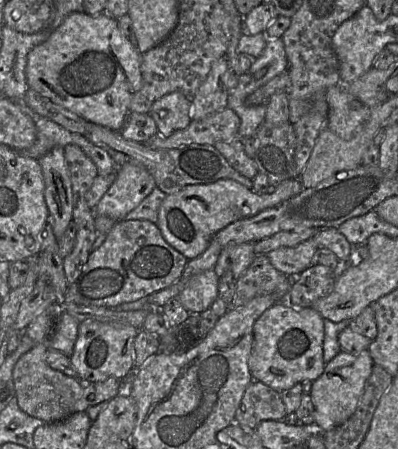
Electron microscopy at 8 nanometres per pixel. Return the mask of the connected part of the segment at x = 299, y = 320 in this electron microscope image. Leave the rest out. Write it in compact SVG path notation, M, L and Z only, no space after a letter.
M277 302L267 309L254 324L249 368L253 380L282 392L297 383L313 382L325 368L323 361L324 318L310 308L295 308Z

